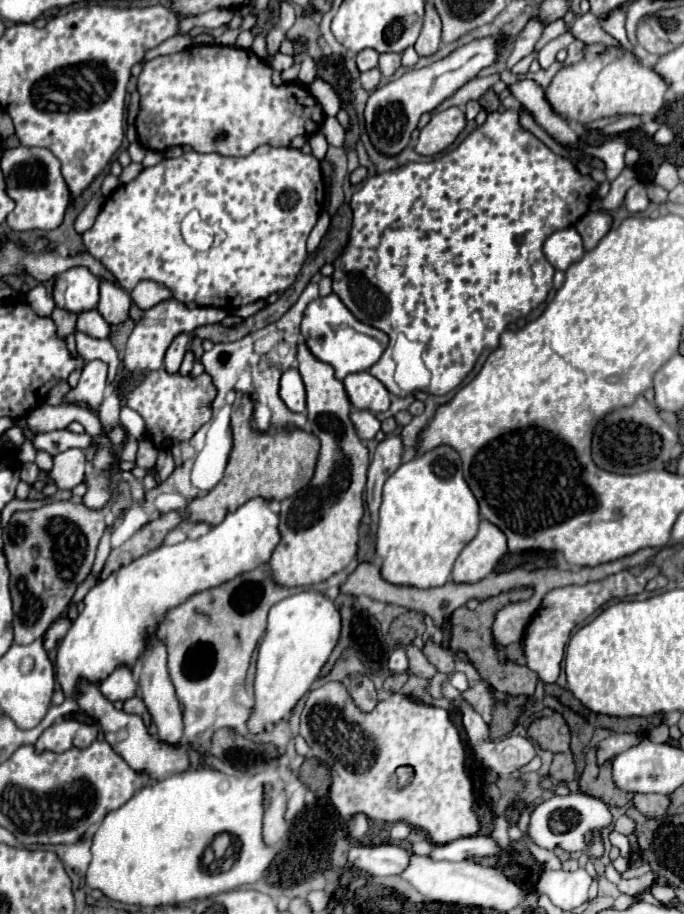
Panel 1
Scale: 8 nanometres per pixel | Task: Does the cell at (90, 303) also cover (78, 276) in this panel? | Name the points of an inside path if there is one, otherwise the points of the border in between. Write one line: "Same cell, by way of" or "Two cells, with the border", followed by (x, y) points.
Same cell, by way of (87, 300)

